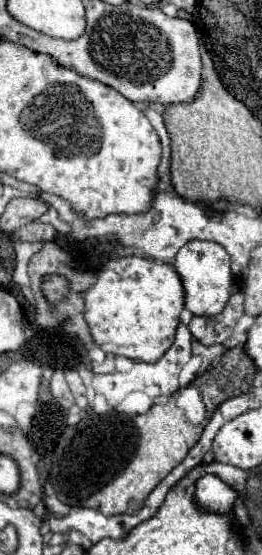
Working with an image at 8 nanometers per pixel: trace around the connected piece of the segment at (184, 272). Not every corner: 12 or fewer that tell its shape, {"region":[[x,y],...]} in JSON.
{"region":[[215,242],[177,254],[187,310],[215,316],[231,296],[231,260]]}

